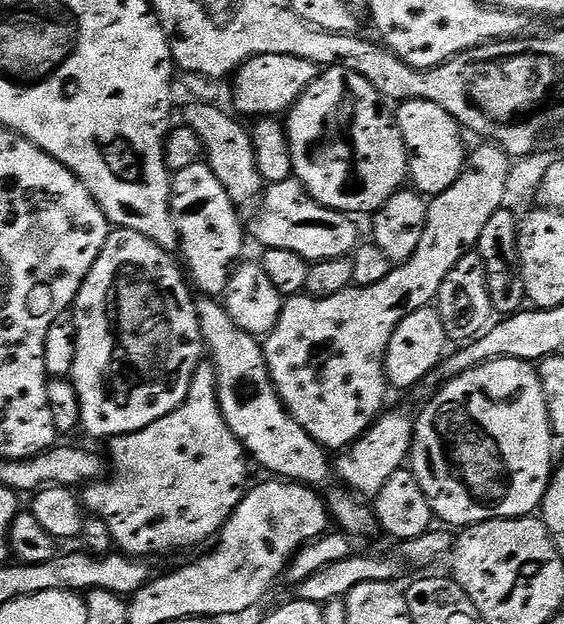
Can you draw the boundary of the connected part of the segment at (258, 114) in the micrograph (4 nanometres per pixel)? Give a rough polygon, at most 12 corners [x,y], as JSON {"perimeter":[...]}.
{"perimeter":[[300,56],[250,58],[232,78],[233,113],[278,116],[320,67]]}

